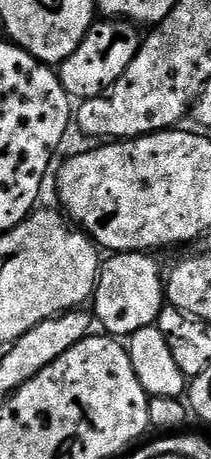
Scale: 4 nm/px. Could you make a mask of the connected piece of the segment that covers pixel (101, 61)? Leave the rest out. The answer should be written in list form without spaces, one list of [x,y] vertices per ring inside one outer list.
[[[103,18],[92,24],[81,46],[77,46],[77,50],[73,50],[73,54],[58,65],[59,81],[67,95],[82,102],[97,98],[109,90],[109,86],[113,86],[113,82],[117,82],[117,78],[129,70],[129,62],[133,62],[139,52],[141,32],[139,36],[138,31],[140,29],[132,21],[122,18]]]

